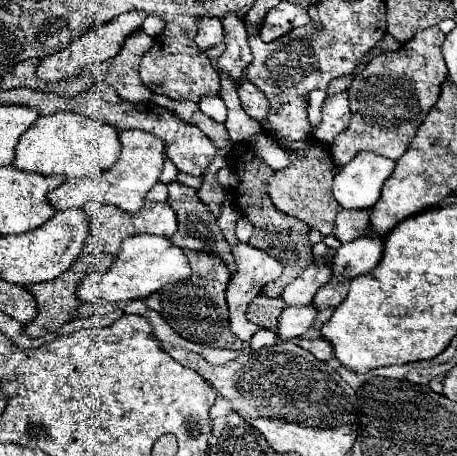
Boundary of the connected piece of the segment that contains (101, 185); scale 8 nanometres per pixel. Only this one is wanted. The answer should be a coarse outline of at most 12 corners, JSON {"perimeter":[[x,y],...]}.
{"perimeter":[[120,132],[122,152],[96,178],[64,180],[56,210],[96,200],[130,214],[162,174],[164,142]]}

